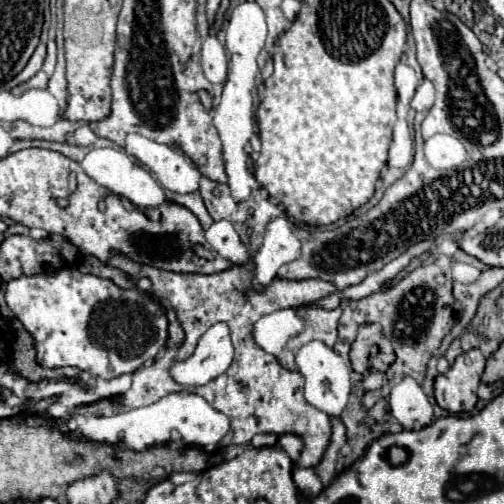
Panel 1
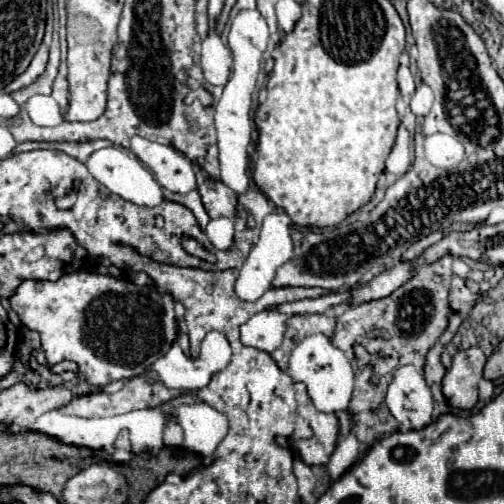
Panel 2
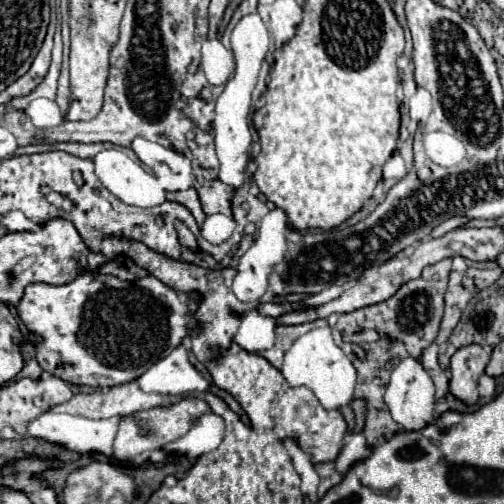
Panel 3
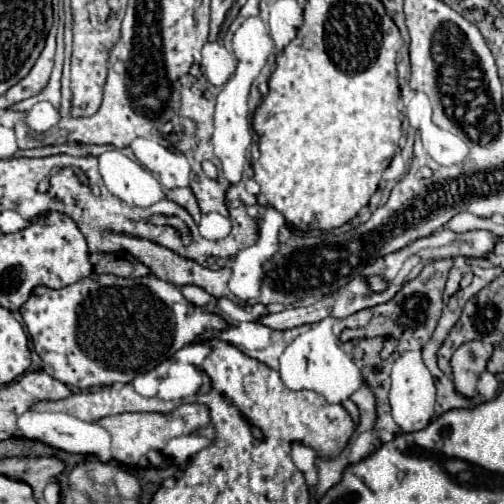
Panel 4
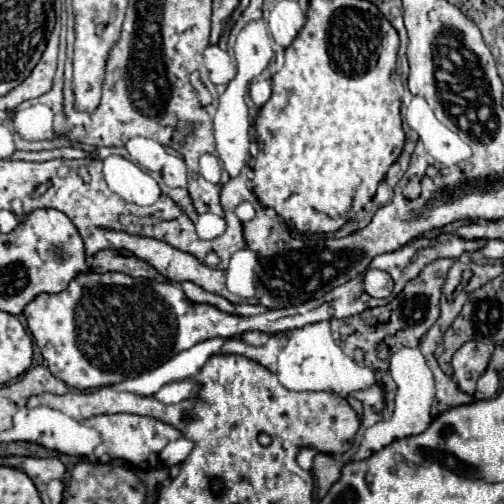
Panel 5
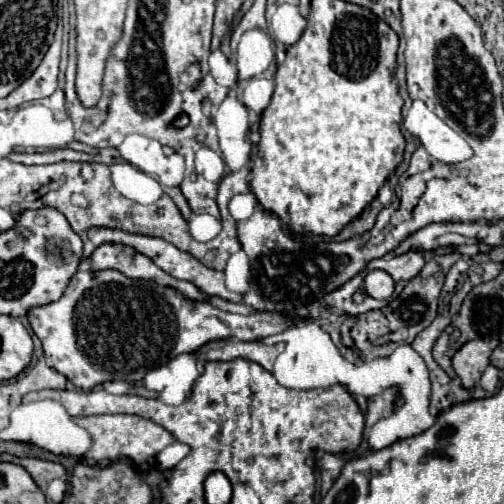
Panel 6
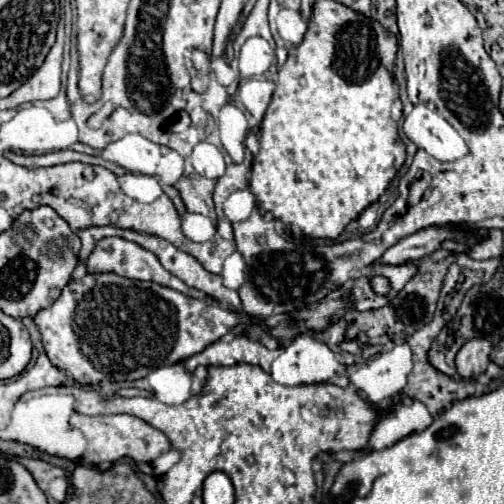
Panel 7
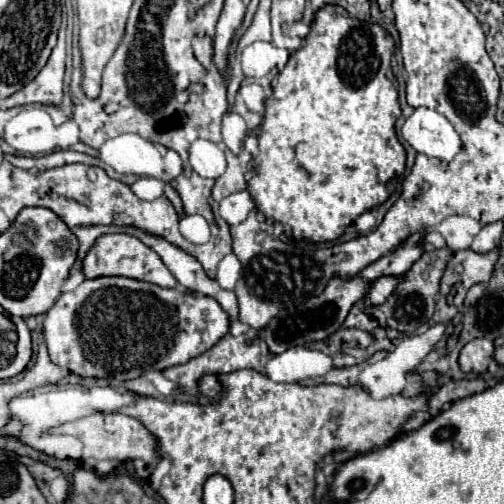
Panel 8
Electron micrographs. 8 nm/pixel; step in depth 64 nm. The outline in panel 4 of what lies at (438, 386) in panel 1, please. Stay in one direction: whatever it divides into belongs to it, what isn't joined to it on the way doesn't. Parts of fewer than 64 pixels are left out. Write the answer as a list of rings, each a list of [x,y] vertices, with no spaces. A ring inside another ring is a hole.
[[[466,342],[462,344],[452,356],[452,376],[454,388],[460,396],[474,398],[476,396],[476,382],[480,374],[486,370],[490,360],[490,352],[482,342]]]

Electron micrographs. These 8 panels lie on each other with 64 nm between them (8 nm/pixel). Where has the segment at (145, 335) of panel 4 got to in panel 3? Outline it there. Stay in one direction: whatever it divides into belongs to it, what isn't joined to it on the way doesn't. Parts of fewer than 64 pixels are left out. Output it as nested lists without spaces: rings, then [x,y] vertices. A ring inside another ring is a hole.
[[[84,272],[76,276],[76,280],[60,286],[28,284],[16,304],[16,312],[28,330],[42,336],[42,342],[36,346],[36,360],[42,370],[76,386],[86,384],[92,388],[112,388],[136,380],[152,364],[166,358],[186,338],[192,326],[190,304],[154,276],[128,282],[112,274]]]

